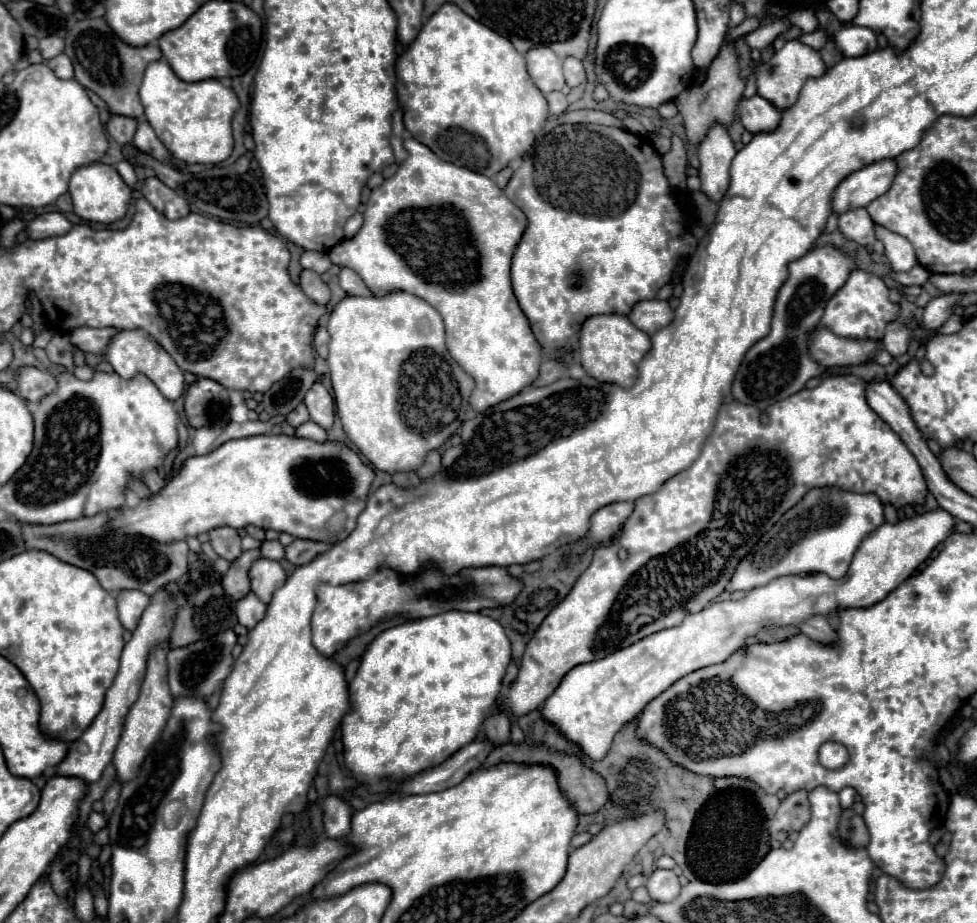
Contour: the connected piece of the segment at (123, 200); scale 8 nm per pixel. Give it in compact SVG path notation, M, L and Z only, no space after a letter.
M101 162L77 168L69 180L69 194L73 200L75 214L87 222L99 222L99 224L111 224L121 220L131 200L131 188L121 180L117 170Z

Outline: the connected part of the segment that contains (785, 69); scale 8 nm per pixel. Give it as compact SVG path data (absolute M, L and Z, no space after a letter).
M789 40L789 42L785 42L785 46L779 52L775 52L771 56L769 62L761 64L759 76L757 76L757 94L767 98L779 110L785 110L787 106L795 104L795 98L799 96L799 90L803 88L807 78L817 78L823 74L825 74L825 64L823 64L819 52L799 40Z

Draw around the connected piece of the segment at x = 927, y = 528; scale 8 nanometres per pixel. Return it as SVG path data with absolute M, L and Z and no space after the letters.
M943 508L927 510L923 514L915 514L911 518L901 518L899 522L883 522L877 530L873 530L859 546L853 564L849 568L851 574L843 580L829 580L827 574L809 574L809 576L783 576L773 580L767 586L759 586L751 590L743 600L725 600L725 602L715 602L701 610L699 614L689 614L683 624L669 628L669 630L659 630L623 650L617 650L615 654L609 654L607 658L589 662L589 664L579 664L571 672L565 674L561 680L559 688L545 700L543 706L543 716L545 720L553 722L571 742L577 742L583 752L591 760L603 758L607 754L607 746L611 746L611 738L615 736L615 730L623 726L623 722L629 722L631 718L637 718L637 714L661 692L665 692L673 682L679 678L711 666L725 662L749 636L753 636L759 628L763 626L797 626L803 622L803 618L809 618L811 614L827 614L829 610L835 608L865 608L873 606L875 602L883 600L891 590L895 590L903 580L907 580L919 564L923 564L929 554L941 544L955 528L955 516L951 516Z

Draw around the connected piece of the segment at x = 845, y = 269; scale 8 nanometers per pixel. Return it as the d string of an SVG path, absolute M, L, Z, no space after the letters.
M833 244L817 246L809 250L801 260L793 260L789 264L789 278L777 294L771 332L749 348L735 376L735 400L765 410L769 406L769 398L771 404L789 398L791 394L799 392L809 378L823 374L823 368L817 362L811 362L811 356L807 354L807 334L819 324L823 306L847 282L853 268L855 260Z

